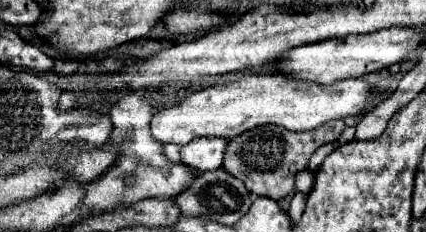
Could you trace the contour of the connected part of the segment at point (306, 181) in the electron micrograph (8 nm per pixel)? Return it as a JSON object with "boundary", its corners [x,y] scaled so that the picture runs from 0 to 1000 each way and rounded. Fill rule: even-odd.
{"boundary":[[[711,737],[702,746],[697,763],[697,823],[716,823],[725,832],[735,815],[735,789],[739,789],[739,754],[730,737]]]}

